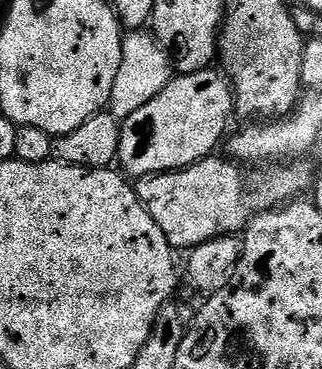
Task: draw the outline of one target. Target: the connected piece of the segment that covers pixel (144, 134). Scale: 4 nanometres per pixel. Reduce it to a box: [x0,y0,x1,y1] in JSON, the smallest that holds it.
[117,67,234,179]

